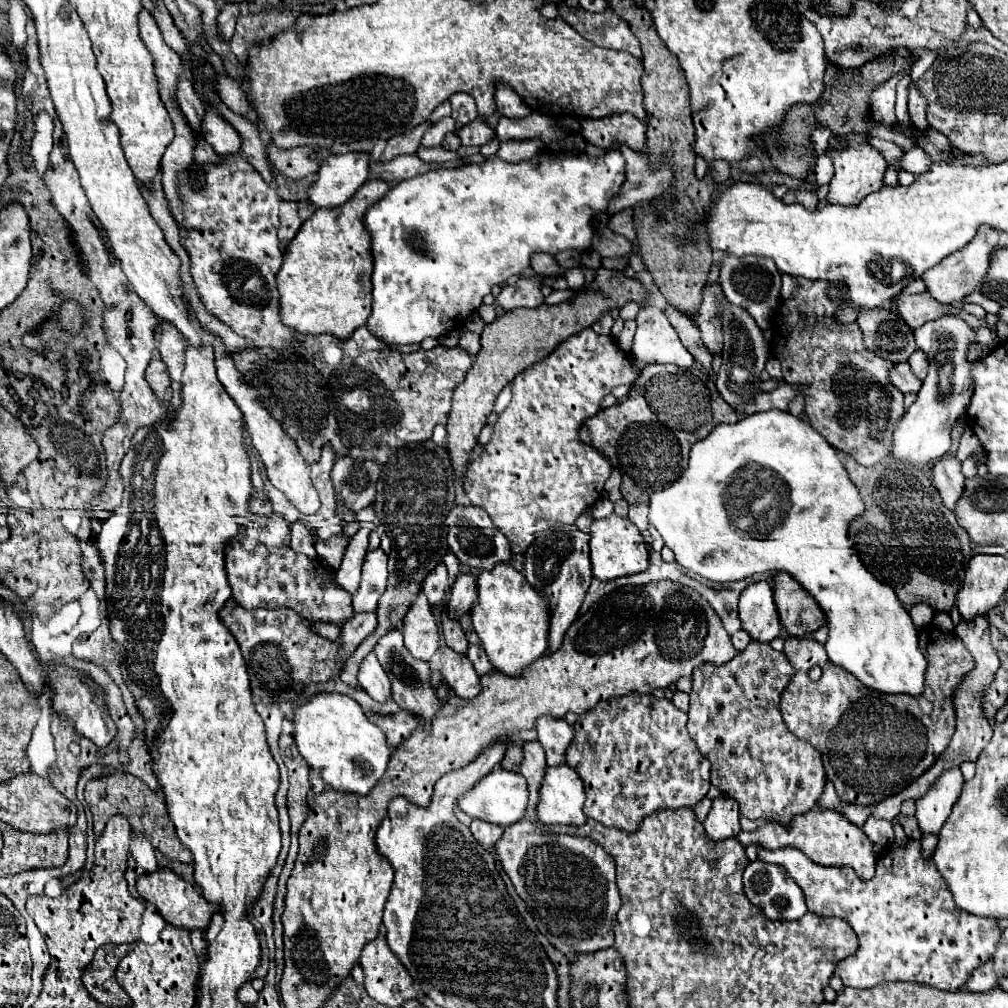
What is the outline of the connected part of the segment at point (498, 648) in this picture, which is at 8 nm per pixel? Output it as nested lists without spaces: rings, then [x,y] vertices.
[[[498,564],[476,578],[478,598],[470,608],[472,626],[492,666],[504,674],[520,676],[522,668],[532,664],[548,646],[548,608],[546,600],[526,584],[526,578],[510,564]]]

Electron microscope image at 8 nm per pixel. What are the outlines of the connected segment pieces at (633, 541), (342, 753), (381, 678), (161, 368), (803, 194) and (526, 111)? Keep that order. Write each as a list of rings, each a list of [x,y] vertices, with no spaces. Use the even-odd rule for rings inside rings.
[[[612,514],[602,520],[594,520],[590,526],[590,560],[592,574],[598,580],[614,580],[618,576],[638,574],[648,568],[648,550],[638,528],[628,520]]]
[[[330,692],[314,694],[308,702],[294,708],[292,722],[292,736],[298,752],[310,768],[320,772],[320,778],[330,788],[366,796],[366,792],[382,778],[392,754],[386,736],[382,736],[382,730],[364,716],[360,704],[350,696]]]
[[[370,652],[358,670],[358,684],[376,700],[376,702],[386,702],[390,698],[390,680],[380,666],[378,658],[374,652]]]
[[[154,358],[148,368],[146,368],[146,380],[150,384],[150,388],[154,390],[154,396],[164,400],[166,398],[166,390],[170,388],[170,378],[166,372],[166,366],[162,364],[162,360]]]
[[[798,190],[798,192],[796,192],[796,202],[800,202],[800,204],[804,204],[806,208],[814,210],[814,208],[818,206],[818,196],[816,196],[814,190]]]
[[[498,84],[496,88],[496,106],[498,112],[506,118],[526,118],[532,114],[532,110],[520,100],[520,96],[510,92],[506,84]]]

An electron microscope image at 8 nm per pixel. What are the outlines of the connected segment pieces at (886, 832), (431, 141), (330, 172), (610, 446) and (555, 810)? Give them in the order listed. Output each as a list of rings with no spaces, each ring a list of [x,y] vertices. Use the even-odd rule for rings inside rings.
[[[870,816],[866,820],[866,824],[862,826],[862,830],[878,846],[886,846],[888,842],[894,840],[894,828],[892,828],[892,822],[888,822],[888,820],[878,820],[878,818]]]
[[[448,116],[448,118],[442,118],[440,122],[432,124],[428,128],[428,132],[422,136],[422,146],[424,148],[434,148],[434,146],[440,146],[442,144],[442,138],[446,136],[446,132],[454,130],[454,120]]]
[[[364,152],[330,154],[318,170],[316,182],[308,188],[308,202],[314,208],[338,208],[368,180],[370,160]]]
[[[650,364],[640,370],[632,390],[614,406],[600,410],[578,430],[582,444],[592,444],[622,474],[622,498],[628,504],[650,504],[650,494],[666,488],[688,468],[692,444],[718,424],[738,422],[736,412],[698,368]]]
[[[546,766],[540,786],[540,800],[536,804],[536,818],[546,824],[582,826],[586,816],[582,812],[584,788],[578,772],[570,766]]]

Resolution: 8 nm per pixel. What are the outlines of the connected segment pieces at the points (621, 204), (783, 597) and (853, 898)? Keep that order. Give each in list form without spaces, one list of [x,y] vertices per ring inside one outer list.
[[[620,146],[620,150],[626,158],[626,180],[608,204],[608,216],[632,208],[636,202],[652,200],[670,186],[670,176],[658,176],[658,172],[650,172],[650,168],[646,168],[644,152],[634,152],[628,146]]]
[[[778,572],[772,590],[782,628],[790,636],[802,638],[804,634],[812,634],[826,626],[824,612],[814,604],[814,600],[810,600],[810,596],[806,596],[806,592],[802,592],[802,586],[790,574]]]
[[[910,840],[904,846],[890,844],[884,848],[882,856],[876,864],[876,874],[872,880],[864,882],[856,876],[856,872],[848,866],[842,868],[824,868],[814,864],[808,856],[804,856],[796,848],[778,848],[768,850],[758,846],[758,860],[766,860],[770,864],[782,866],[790,878],[802,888],[806,896],[806,904],[810,912],[816,912],[822,918],[842,918],[846,920],[858,936],[858,950],[838,962],[836,976],[842,978],[844,986],[862,990],[874,988],[886,982],[916,982],[926,984],[944,992],[956,992],[964,986],[972,970],[984,964],[996,950],[1002,930],[996,926],[996,920],[970,916],[956,908],[946,882],[938,876],[932,860],[924,860],[920,854],[920,842]]]

